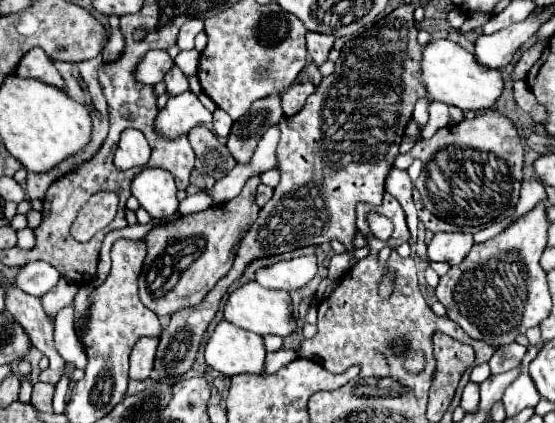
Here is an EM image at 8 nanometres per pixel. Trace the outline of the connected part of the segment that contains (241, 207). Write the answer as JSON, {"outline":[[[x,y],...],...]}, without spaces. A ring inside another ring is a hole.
{"outline":[[[259,177],[249,179],[243,191],[229,203],[183,215],[177,223],[155,227],[143,237],[147,255],[139,275],[139,299],[147,309],[165,319],[183,307],[197,305],[215,287],[215,283],[229,273],[237,247],[259,213],[255,203],[257,185]]]}

